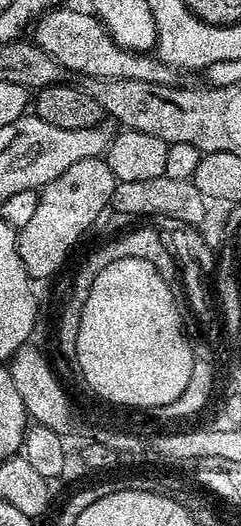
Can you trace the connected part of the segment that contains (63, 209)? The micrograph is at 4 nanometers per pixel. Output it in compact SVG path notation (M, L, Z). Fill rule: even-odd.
M94 156L69 166L65 174L57 174L53 182L43 185L33 219L17 232L23 240L23 257L31 272L37 276L46 275L54 271L62 259L68 259L67 247L78 245L79 239L92 231L97 214L109 207L116 183L106 159Z

